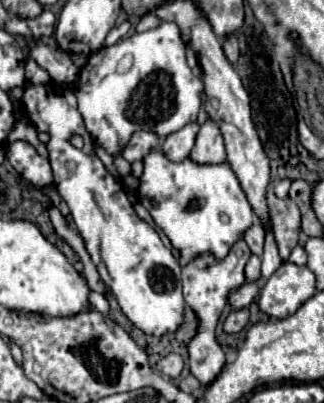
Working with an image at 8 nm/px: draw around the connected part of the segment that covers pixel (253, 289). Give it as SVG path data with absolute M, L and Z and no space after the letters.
M257 281L253 283L245 283L241 285L239 289L235 289L231 295L229 295L229 303L233 309L243 309L243 307L249 307L253 303L253 299L257 297L259 293L259 285Z

